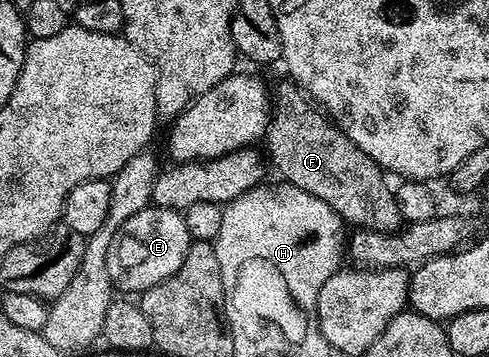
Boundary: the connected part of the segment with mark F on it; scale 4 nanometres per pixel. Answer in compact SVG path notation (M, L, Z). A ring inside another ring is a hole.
M287 83L274 89L272 120L268 123L266 157L272 165L285 177L287 184L293 189L306 191L312 197L322 199L334 207L334 211L349 226L356 229L373 229L379 233L395 233L401 228L402 218L398 211L396 194L384 182L385 174L370 155L362 150L343 133L313 102L307 93L295 83Z

